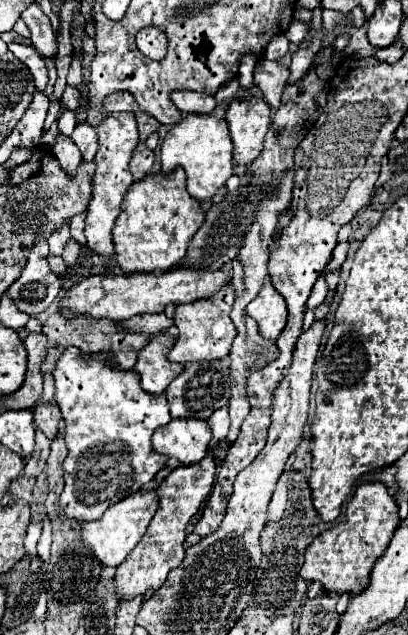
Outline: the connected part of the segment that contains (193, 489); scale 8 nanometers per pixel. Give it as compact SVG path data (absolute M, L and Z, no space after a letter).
M206 454L200 464L190 464L190 466L178 466L174 468L162 484L156 488L156 496L160 500L156 516L152 518L148 532L144 534L144 540L132 550L132 556L124 560L124 564L118 566L116 570L116 594L118 600L132 600L136 596L144 596L146 590L158 590L168 572L176 568L176 564L182 562L184 558L184 540L186 540L186 526L190 518L198 512L200 504L208 498L212 484L216 478L216 460L214 456Z

